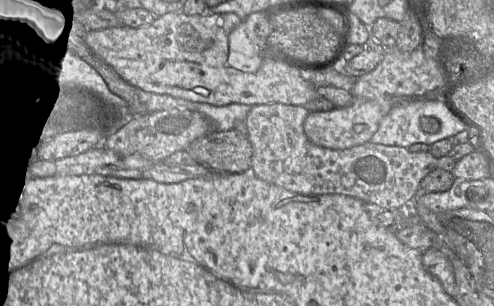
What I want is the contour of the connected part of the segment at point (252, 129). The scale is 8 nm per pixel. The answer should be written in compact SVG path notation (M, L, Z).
M258 104L245 119L252 147L251 172L270 184L307 195L342 194L364 202L373 210L405 209L420 194L422 179L435 168L437 158L429 151L410 152L400 146L366 142L335 150L309 141L303 124L308 110L303 105Z

